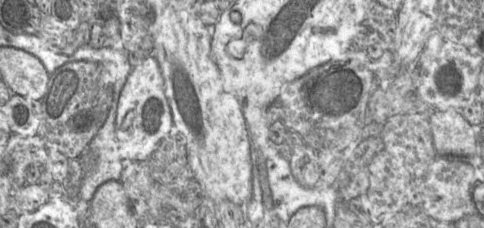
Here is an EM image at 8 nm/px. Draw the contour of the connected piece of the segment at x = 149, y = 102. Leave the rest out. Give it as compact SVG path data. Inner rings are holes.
M148 55L140 65L132 69L118 102L116 138L122 160L147 162L159 142L169 134L172 126L172 111L165 95L159 63L153 55ZM129 111L134 112L135 118L131 127L123 130L122 122Z

